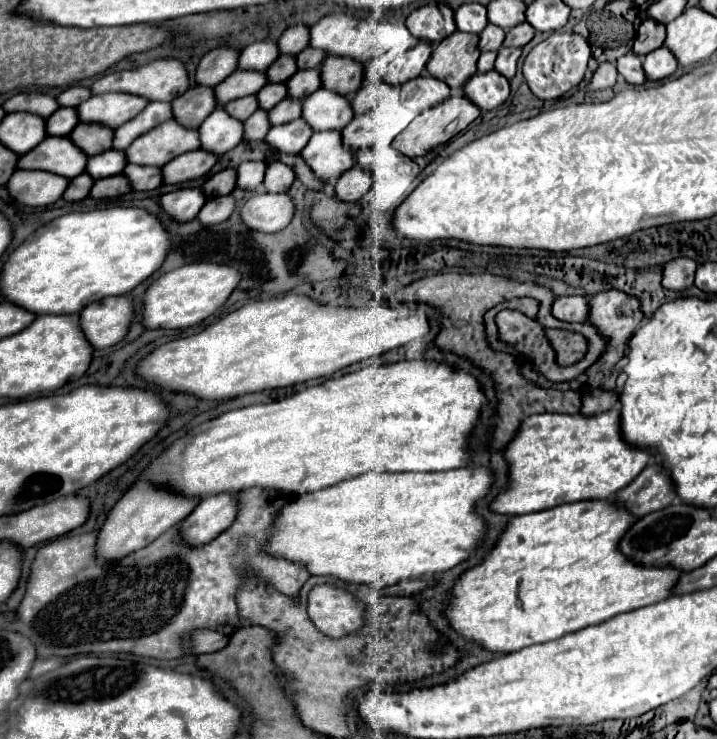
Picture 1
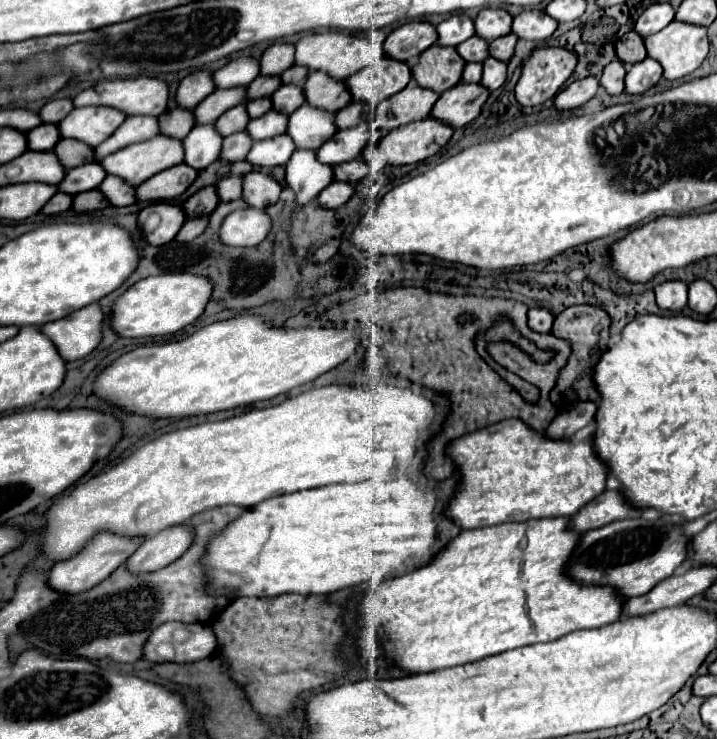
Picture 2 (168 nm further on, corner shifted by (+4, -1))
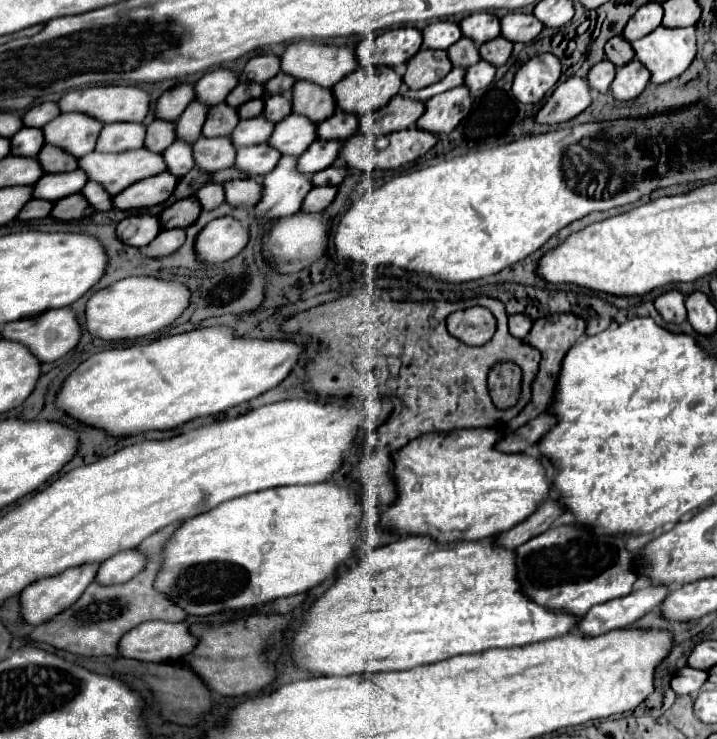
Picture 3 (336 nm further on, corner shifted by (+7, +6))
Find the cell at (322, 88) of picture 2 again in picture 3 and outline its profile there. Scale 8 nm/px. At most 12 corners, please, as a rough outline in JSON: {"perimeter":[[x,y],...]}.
{"perimeter":[[293,85],[293,111],[315,123],[337,109],[331,89]]}

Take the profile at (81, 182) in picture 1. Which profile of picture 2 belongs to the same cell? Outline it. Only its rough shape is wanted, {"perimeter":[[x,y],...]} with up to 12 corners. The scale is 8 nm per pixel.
{"perimeter":[[54,196],[42,214],[60,214],[72,206],[70,196]]}

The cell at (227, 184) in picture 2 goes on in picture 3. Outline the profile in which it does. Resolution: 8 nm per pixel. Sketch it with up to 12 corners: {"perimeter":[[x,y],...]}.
{"perimeter":[[207,183],[197,195],[203,211],[225,201],[221,183]]}

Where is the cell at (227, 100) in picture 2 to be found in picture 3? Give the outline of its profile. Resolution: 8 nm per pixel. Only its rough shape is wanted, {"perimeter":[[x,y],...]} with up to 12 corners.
{"perimeter":[[193,101],[175,121],[177,139],[197,141],[209,105]]}

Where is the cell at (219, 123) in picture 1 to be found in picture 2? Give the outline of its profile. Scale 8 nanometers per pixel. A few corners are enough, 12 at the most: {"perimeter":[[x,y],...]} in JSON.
{"perimeter":[[212,124],[194,126],[182,140],[184,164],[202,170],[222,148]]}

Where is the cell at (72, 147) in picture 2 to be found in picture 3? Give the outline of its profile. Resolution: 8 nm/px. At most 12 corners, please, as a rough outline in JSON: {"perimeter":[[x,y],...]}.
{"perimeter":[[43,145],[37,159],[45,173],[73,171],[77,157]]}

